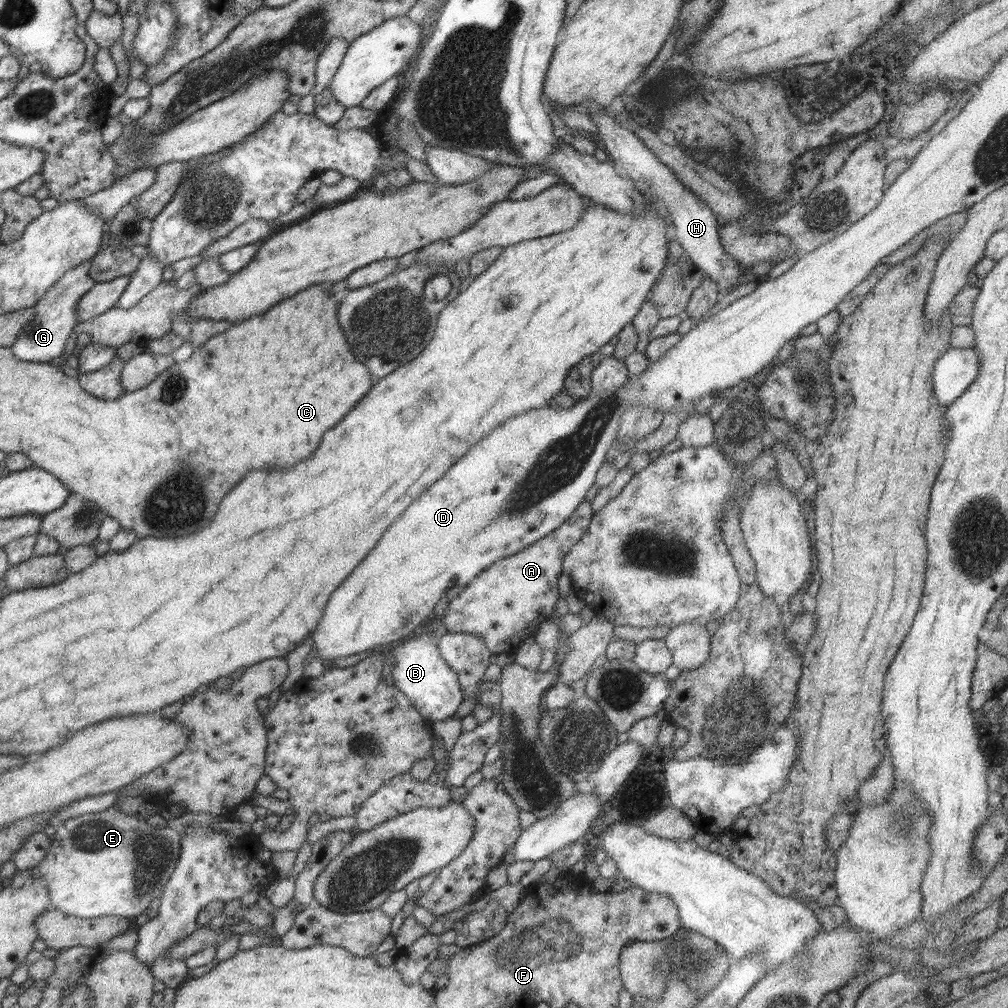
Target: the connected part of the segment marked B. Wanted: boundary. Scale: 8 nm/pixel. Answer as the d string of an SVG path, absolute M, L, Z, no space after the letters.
M421 626L413 638L389 645L383 653L384 660L393 663L390 684L411 701L421 716L429 721L440 721L453 716L462 701L462 694L457 673L440 656L437 640L431 633Z

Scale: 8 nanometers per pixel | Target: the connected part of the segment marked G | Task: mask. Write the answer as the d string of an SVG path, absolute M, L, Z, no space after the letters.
M86 260L78 266L68 270L51 286L33 306L34 313L31 320L19 332L15 342L10 346L10 350L15 358L29 363L48 363L51 358L62 356L65 342L69 338L69 332L76 320L75 303L79 297L91 289L96 282L89 276L88 268L90 260Z

